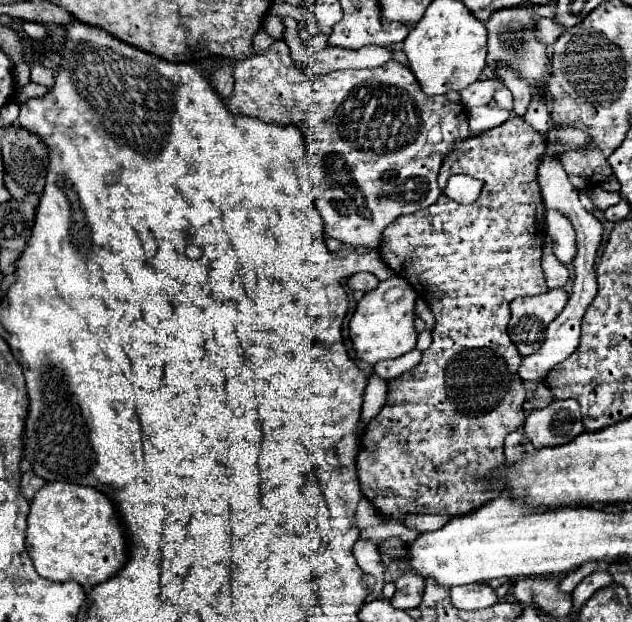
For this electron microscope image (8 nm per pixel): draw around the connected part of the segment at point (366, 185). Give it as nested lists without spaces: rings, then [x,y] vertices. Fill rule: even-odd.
[[[277,40],[275,44],[271,44],[265,52],[261,54],[253,54],[251,58],[245,60],[237,60],[233,62],[233,78],[235,78],[235,90],[227,100],[227,108],[231,114],[241,114],[241,116],[251,116],[251,118],[259,118],[261,122],[267,124],[275,124],[275,126],[299,126],[301,132],[305,134],[307,140],[307,154],[305,154],[305,164],[311,166],[311,176],[313,176],[313,196],[317,202],[317,210],[321,212],[321,218],[325,222],[325,236],[335,238],[343,244],[351,244],[351,246],[365,246],[365,248],[377,248],[381,244],[381,232],[393,222],[397,220],[397,216],[403,214],[413,214],[417,210],[429,208],[431,204],[437,202],[437,198],[441,196],[441,188],[437,186],[437,174],[439,168],[445,160],[445,156],[449,154],[449,148],[459,140],[465,140],[469,136],[469,124],[467,124],[467,112],[461,104],[455,104],[451,100],[447,100],[445,96],[425,96],[425,92],[421,92],[421,86],[417,84],[415,76],[411,74],[411,70],[395,60],[385,62],[383,66],[371,68],[371,70],[337,70],[331,74],[323,74],[323,76],[307,76],[305,72],[301,72],[291,56],[289,56],[289,46],[283,40]]]

